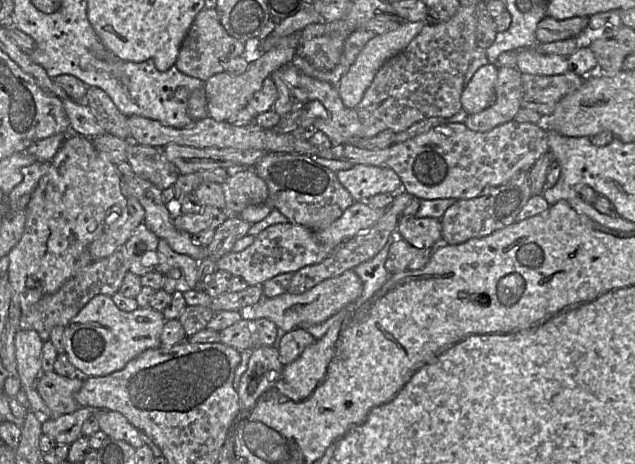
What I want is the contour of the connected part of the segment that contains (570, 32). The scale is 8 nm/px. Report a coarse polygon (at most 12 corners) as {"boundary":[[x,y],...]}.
{"boundary":[[546,16],[535,32],[538,44],[578,37],[589,17]]}

